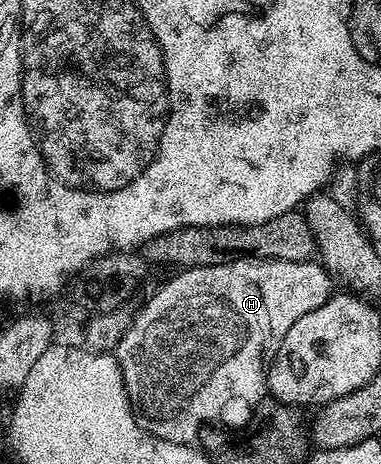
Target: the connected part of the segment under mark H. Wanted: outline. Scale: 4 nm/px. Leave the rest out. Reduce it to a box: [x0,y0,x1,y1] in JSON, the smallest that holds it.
[115,255,335,445]

